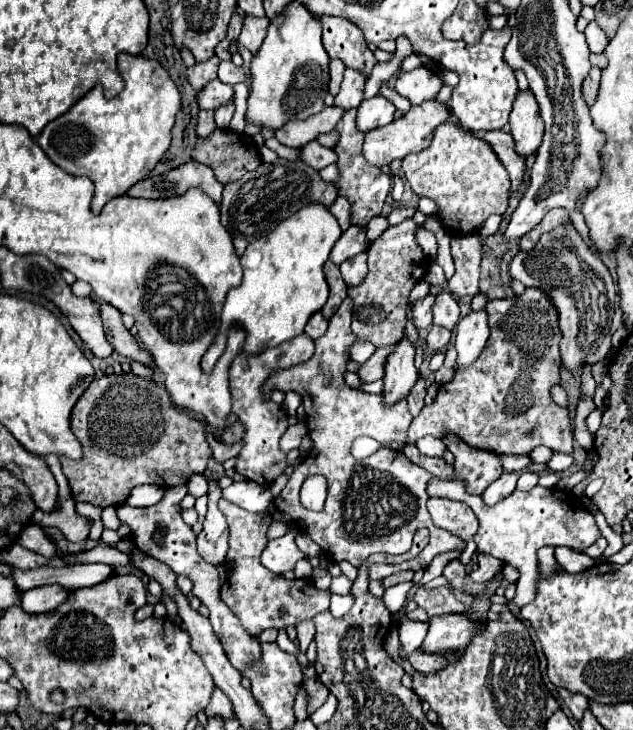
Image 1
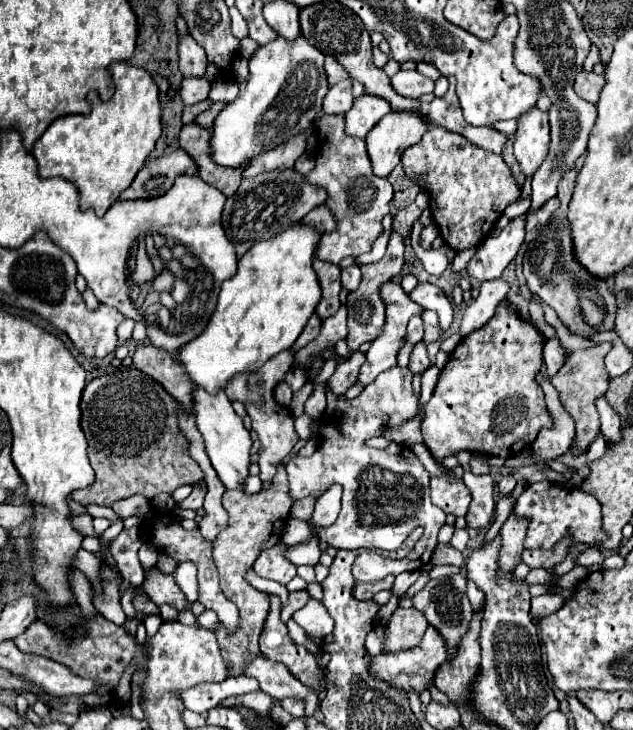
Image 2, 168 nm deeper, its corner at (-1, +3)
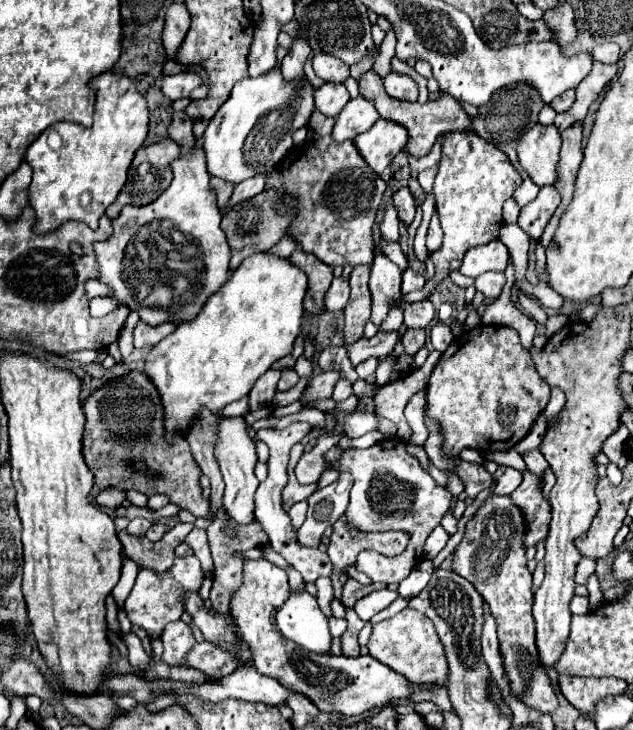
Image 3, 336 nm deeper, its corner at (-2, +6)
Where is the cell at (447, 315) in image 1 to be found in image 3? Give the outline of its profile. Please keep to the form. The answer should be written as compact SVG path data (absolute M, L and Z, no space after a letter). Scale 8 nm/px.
M407 266L407 270L403 270L403 282L401 282L401 292L403 294L409 294L413 290L419 290L425 286L425 278L415 272L411 266Z

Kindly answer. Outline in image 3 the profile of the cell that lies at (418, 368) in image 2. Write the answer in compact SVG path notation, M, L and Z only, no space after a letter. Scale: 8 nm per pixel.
M407 328L403 334L403 344L405 344L405 354L413 356L423 344L425 344L427 332L419 330L419 328Z

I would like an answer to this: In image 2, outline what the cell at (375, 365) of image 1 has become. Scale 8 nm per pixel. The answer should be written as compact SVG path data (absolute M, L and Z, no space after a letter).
M356 351L348 361L338 363L334 375L332 375L330 381L328 381L330 389L332 389L336 395L346 393L346 391L358 381L358 373L360 373L360 367L364 365L364 361L366 361L366 355L360 353L360 351Z

